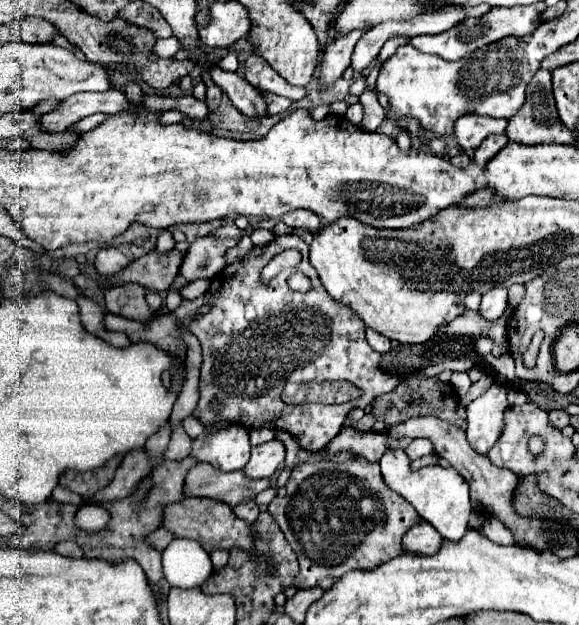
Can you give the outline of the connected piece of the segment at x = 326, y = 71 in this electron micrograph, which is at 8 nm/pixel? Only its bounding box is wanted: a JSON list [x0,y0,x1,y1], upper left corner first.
[320,25,372,87]

